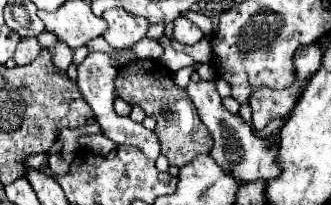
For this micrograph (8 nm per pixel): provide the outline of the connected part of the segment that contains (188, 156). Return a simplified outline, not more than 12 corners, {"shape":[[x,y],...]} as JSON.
{"shape":[[158,60],[122,66],[116,96],[156,118],[162,154],[186,166],[212,138]]}

